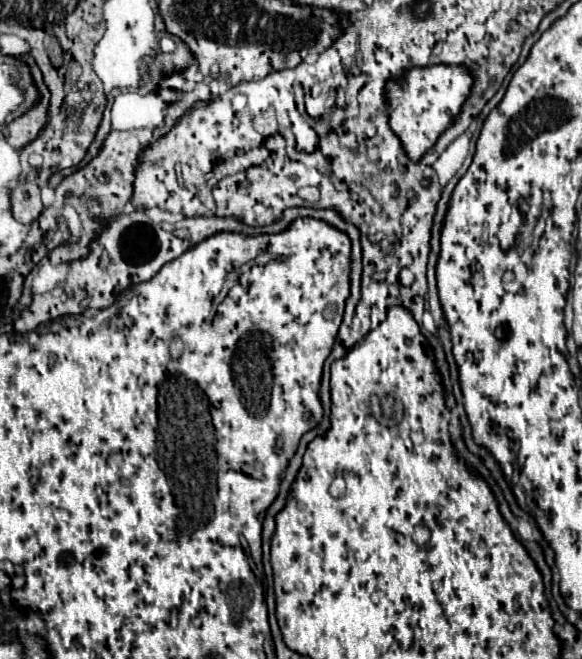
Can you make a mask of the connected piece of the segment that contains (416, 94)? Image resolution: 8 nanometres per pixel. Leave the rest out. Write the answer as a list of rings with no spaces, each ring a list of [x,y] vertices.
[[[425,67],[407,71],[399,81],[389,81],[389,115],[391,127],[399,135],[405,145],[405,151],[411,159],[421,159],[429,147],[437,141],[441,131],[445,131],[455,119],[457,111],[461,111],[461,103],[465,95],[469,95],[469,87],[473,79],[469,79],[469,71],[465,67]]]

